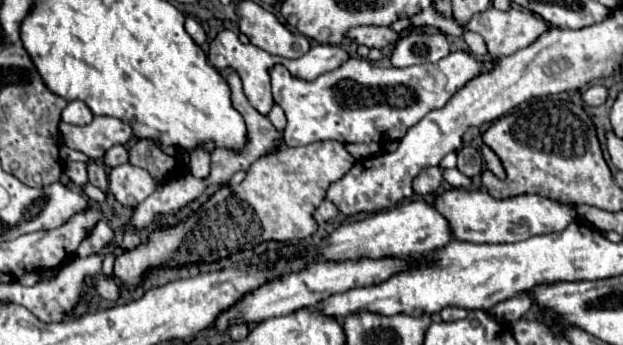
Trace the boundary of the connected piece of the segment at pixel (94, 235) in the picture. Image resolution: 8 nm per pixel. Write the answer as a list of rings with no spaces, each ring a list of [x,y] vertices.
[[[104,221],[96,223],[96,227],[92,227],[92,231],[88,231],[88,235],[84,237],[84,243],[80,243],[82,255],[88,257],[90,253],[100,251],[106,243],[110,243],[110,239],[112,239],[112,229]]]

